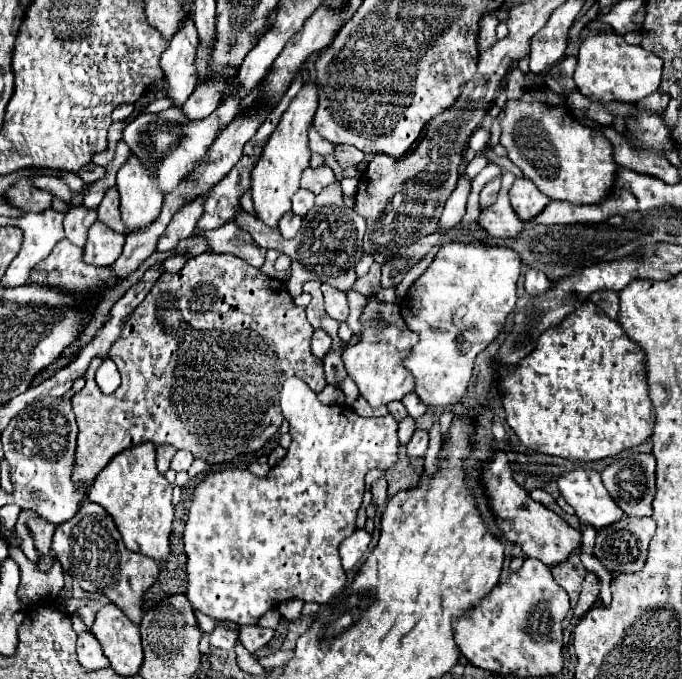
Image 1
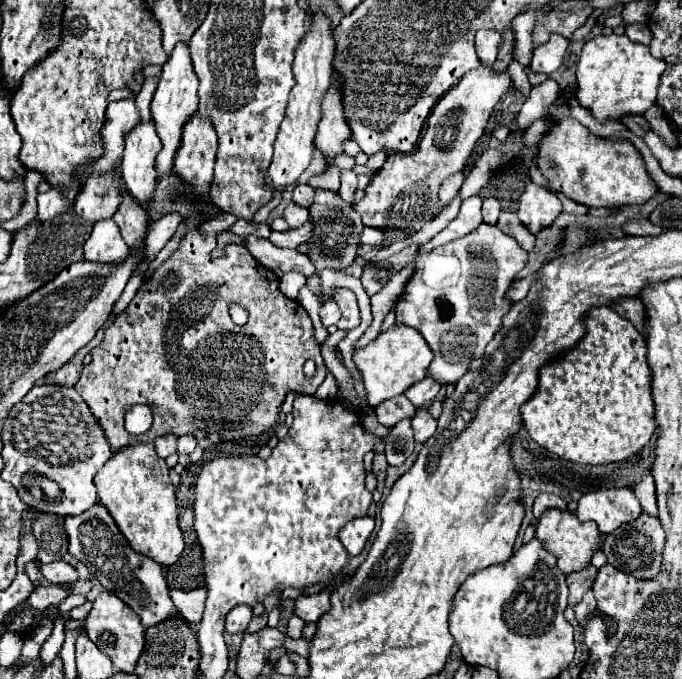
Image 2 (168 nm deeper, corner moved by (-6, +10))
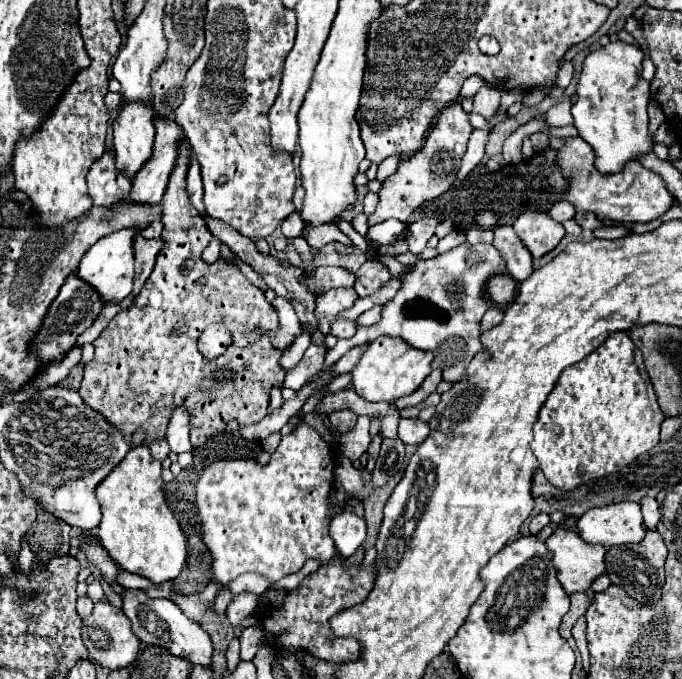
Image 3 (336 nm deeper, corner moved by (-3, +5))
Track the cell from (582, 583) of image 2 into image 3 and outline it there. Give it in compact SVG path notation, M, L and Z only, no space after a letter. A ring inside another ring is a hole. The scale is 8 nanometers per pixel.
M585 591L585 593L573 593L569 595L571 597L571 609L567 611L567 615L563 617L563 623L561 623L561 637L563 639L569 639L571 637L571 627L575 625L575 621L589 609L591 601L593 601L593 591Z

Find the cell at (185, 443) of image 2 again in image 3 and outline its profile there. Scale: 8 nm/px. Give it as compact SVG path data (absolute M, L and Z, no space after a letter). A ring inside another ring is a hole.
M173 407L165 439L173 453L185 453L193 449L189 441L189 413L185 411L185 407Z

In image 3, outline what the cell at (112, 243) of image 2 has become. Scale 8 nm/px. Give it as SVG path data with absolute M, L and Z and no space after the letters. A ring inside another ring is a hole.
M137 227L115 231L107 237L101 237L81 259L77 277L97 289L103 305L119 303L133 291L133 237L139 233Z

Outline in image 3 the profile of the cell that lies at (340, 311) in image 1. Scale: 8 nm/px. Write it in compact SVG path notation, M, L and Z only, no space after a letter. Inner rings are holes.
M335 321L333 323L333 329L331 329L331 335L335 335L337 339L347 339L347 337L353 337L355 335L355 329L357 325L353 321Z

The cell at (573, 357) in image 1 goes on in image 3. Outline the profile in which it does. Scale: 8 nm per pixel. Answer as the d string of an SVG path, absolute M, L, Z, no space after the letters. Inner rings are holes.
M613 333L603 345L599 345L583 361L567 367L555 389L549 393L545 405L539 411L539 419L533 425L535 439L531 443L533 455L541 463L541 471L551 485L561 491L573 491L579 485L595 479L603 479L611 473L619 473L625 465L633 463L641 453L647 453L659 443L659 427L665 415L659 409L655 389L645 371L643 355L633 345L627 333Z

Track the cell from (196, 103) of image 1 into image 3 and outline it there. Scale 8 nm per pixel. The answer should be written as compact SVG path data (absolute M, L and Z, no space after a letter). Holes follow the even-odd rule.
M195 155L191 159L189 173L187 173L187 193L189 193L191 203L195 203L195 209L199 213L203 213L205 211L205 207L203 207L203 185L201 185L201 171L199 171L199 163L197 163Z

